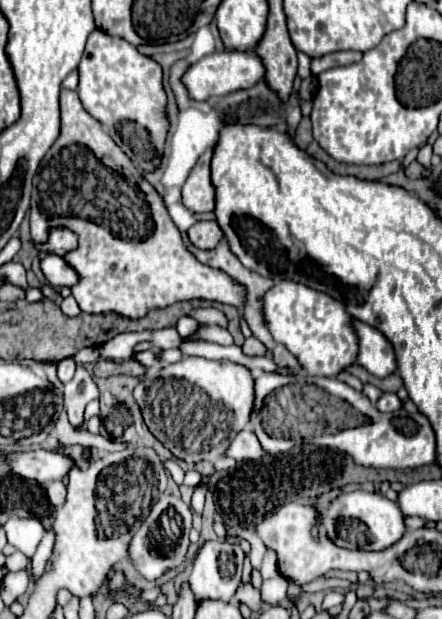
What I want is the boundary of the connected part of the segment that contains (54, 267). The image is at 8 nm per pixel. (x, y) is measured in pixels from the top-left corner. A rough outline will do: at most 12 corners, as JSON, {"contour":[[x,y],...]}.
{"contour":[[53,252],[41,254],[51,286],[71,288],[75,270]]}

